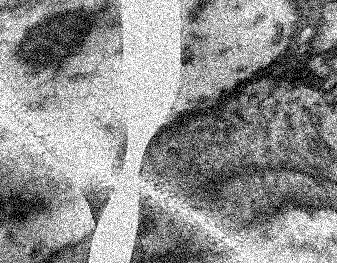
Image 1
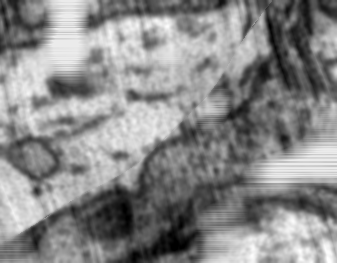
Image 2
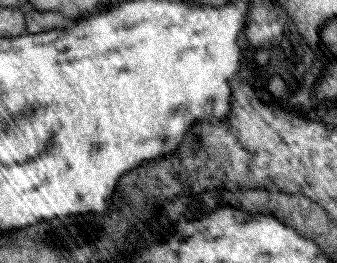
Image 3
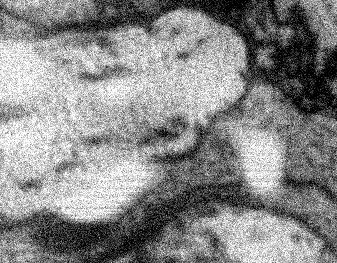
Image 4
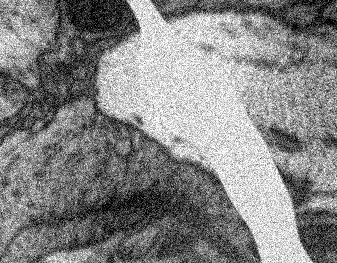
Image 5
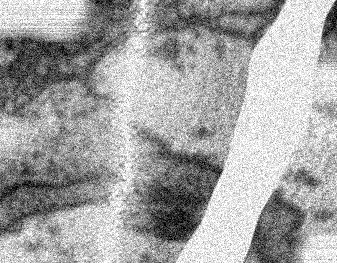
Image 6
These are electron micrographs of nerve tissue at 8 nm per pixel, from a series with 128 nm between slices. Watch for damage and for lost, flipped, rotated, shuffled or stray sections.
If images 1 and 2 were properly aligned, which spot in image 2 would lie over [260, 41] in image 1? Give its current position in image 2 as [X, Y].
[261, 43]

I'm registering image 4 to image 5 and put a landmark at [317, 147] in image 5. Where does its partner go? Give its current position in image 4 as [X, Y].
[79, 145]

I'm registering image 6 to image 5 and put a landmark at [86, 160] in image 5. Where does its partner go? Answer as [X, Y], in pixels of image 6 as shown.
[66, 136]

